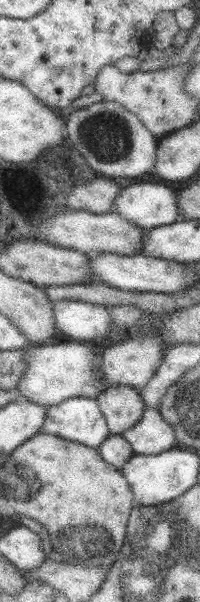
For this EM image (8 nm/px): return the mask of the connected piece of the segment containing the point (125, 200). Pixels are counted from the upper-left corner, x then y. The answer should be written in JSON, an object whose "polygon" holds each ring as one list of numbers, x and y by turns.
{"polygon":[[135,183,125,189,119,189,119,194,115,198,114,211,125,221,143,230,151,230,154,227,175,223,183,219,178,210,177,189,171,189,171,185,163,183]]}

